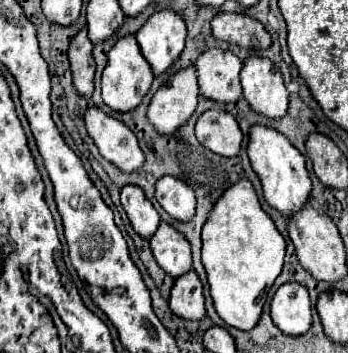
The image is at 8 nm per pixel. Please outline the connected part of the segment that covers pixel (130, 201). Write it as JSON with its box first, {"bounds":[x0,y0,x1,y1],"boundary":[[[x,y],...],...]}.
{"bounds":[121,184,161,238],"boundary":[[[133,184],[123,186],[121,188],[121,206],[127,212],[133,230],[141,238],[151,238],[153,232],[157,230],[161,218],[159,218],[157,210],[153,208],[153,204],[143,194],[143,190]]]}

